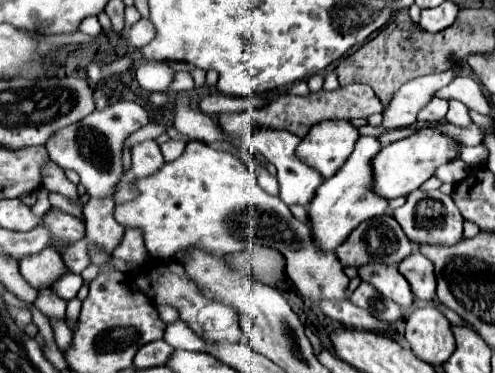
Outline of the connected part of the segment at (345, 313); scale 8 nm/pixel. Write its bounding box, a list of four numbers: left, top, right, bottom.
[320,300,390,332]

